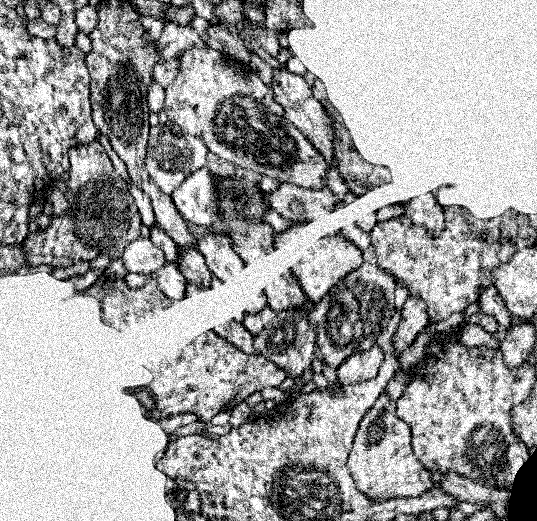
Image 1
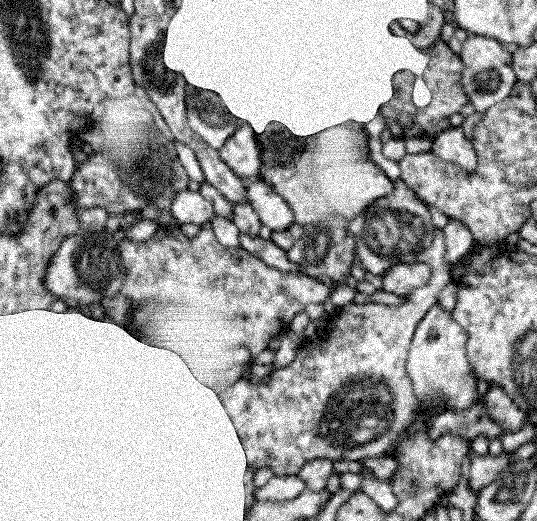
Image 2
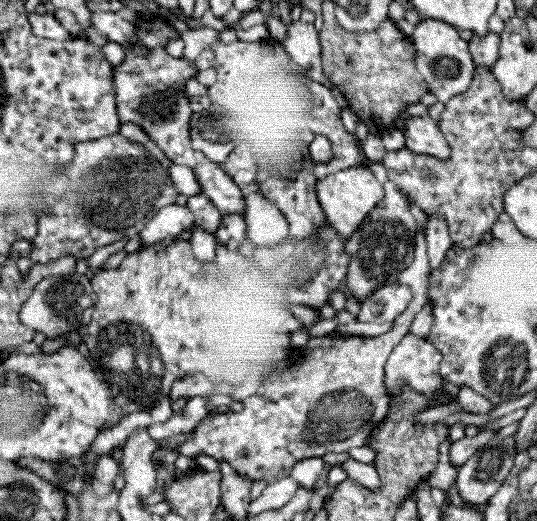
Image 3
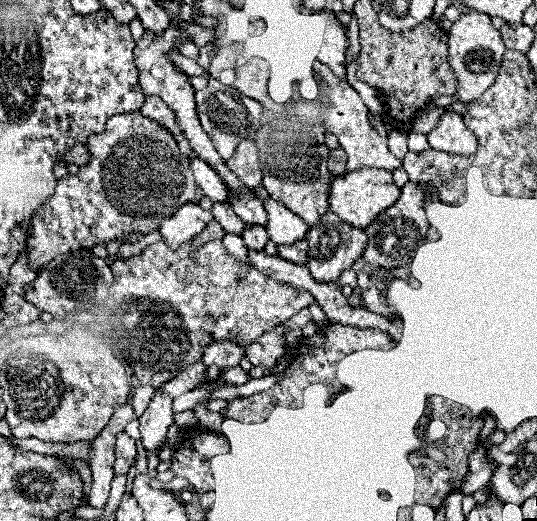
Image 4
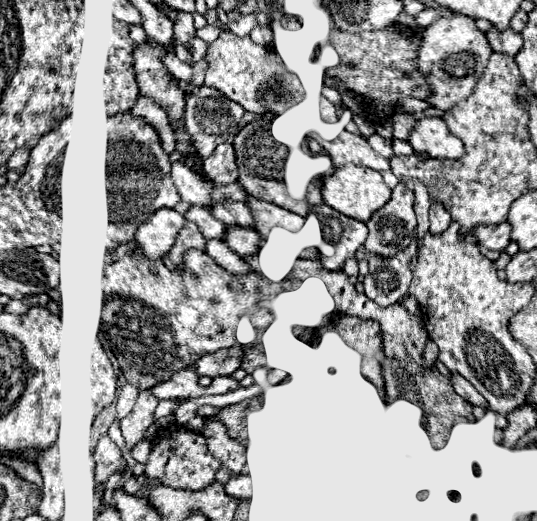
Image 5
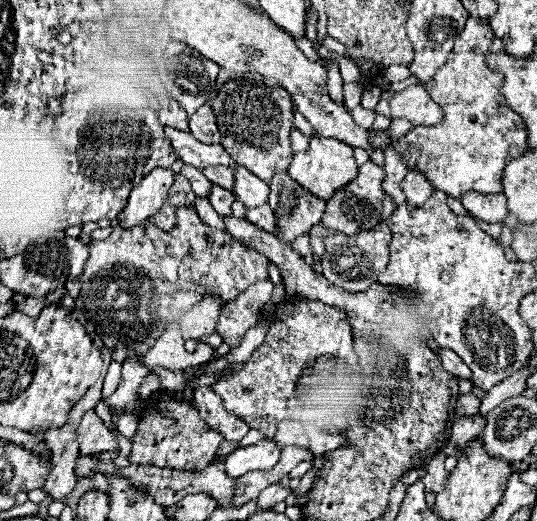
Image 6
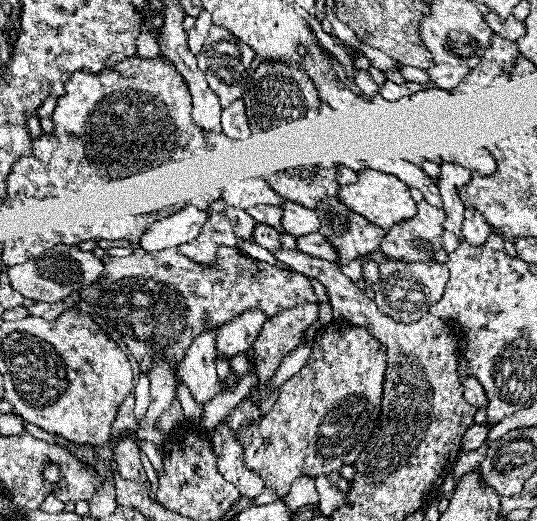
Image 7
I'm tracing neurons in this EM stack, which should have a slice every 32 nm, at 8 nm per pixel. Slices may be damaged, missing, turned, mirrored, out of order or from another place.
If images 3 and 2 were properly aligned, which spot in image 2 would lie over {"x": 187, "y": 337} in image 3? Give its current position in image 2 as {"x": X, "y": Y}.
{"x": 231, "y": 310}

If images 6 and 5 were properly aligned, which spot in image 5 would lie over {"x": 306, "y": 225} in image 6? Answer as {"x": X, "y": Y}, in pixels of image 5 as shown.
{"x": 351, "y": 247}

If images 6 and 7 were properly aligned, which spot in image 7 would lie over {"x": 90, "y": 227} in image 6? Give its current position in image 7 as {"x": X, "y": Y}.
{"x": 109, "y": 244}

